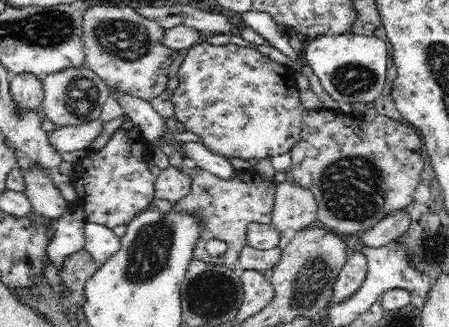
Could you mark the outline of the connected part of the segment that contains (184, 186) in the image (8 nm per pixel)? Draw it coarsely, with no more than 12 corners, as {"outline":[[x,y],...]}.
{"outline":[[167,167],[157,176],[153,198],[176,205],[190,192],[184,167]]}

